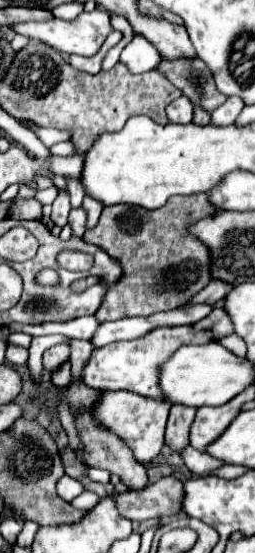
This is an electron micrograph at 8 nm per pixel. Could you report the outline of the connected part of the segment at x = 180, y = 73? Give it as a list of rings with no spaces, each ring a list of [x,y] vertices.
[[[163,60],[157,68],[157,72],[163,72],[195,106],[201,106],[207,112],[213,112],[219,108],[227,96],[223,96],[211,76],[211,70],[203,60]]]

